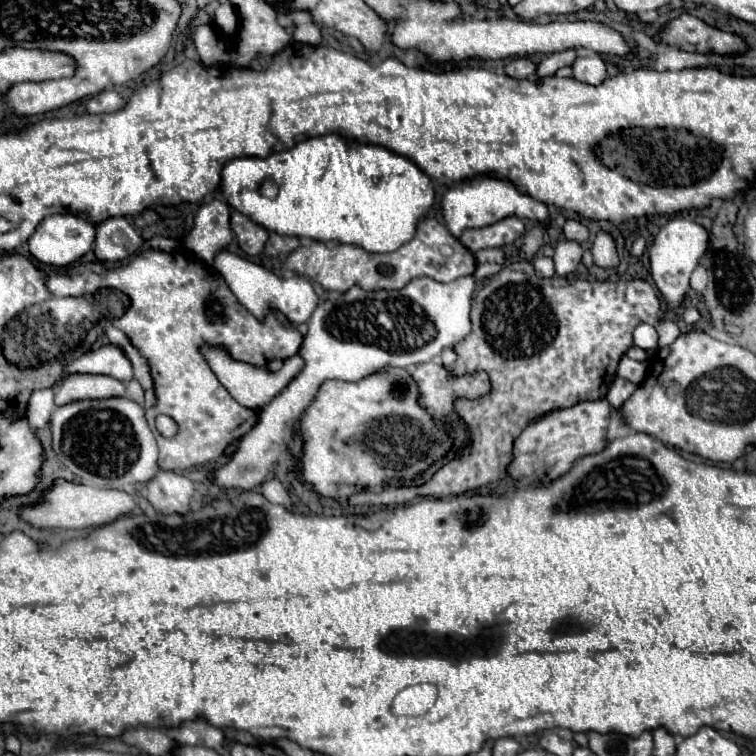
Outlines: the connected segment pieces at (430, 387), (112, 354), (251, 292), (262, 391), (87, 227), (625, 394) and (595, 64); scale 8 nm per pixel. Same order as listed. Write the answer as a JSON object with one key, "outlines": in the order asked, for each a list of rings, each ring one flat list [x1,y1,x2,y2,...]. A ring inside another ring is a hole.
{"outlines":[[[436,361,420,365,412,373,412,379,414,379,416,387,418,387,418,403,432,415,434,421,440,421,448,413,452,413,454,411,454,401,458,397,464,397,468,401,476,401,476,399,480,399,480,397,484,397,484,395,490,393,490,379,488,379,486,371,476,371,476,373,466,373,466,375,454,375,448,367,444,367,442,363,436,363]],[[104,345,96,351,88,351,76,361,72,361,66,369,64,375,70,373,86,373,86,375,108,375,114,377,122,383,132,379,132,365,128,357,114,345]],[[222,251,222,253,216,255,214,269,226,281,230,291,234,291,236,299,260,321,270,313,270,307,274,307,276,311,284,313,290,323,300,325,300,323,306,323,310,319,314,307,318,305,318,295,314,293,310,281,304,279,304,277,280,279,274,273,258,267,256,263,252,263,248,259,242,259,242,257,238,257,234,253,228,253,228,251]],[[204,345,202,347,202,355,208,359,212,371,218,375,220,383,230,391,230,395,240,405,246,405,250,409,262,409,264,405,268,405,304,367,304,359,300,355,292,355,290,359,286,359,284,365,282,365,282,369,276,371,276,373,270,373,268,369,260,369,260,367,254,367,254,365,248,365,248,363,234,361,234,359,230,359,230,355,222,347]],[[50,215,28,241,40,263,64,267,78,261,94,245,94,225,76,215]],[[616,377,614,383,612,383,612,387,610,387,610,391,608,391,608,395,606,395,606,399,610,401,610,405,612,405,614,409,618,409,618,407,622,407,622,403,634,393,634,389,636,389,634,383]],[[598,55,590,57,578,57,572,65,574,69,574,79,590,85,598,85,606,79,606,65]]]}

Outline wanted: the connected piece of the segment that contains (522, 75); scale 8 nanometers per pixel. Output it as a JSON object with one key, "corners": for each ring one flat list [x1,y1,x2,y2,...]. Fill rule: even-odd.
{"corners":[[518,57,506,65,506,75,516,77,516,79,526,79,526,77,532,77,536,73,536,69,538,69,538,65,532,63,528,57]]}

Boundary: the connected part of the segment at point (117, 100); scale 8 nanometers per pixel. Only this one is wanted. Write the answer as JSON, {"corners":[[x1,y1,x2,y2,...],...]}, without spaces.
{"corners":[[114,90,103,91,97,96,92,97,86,104,88,113,112,113,124,107,124,99]]}

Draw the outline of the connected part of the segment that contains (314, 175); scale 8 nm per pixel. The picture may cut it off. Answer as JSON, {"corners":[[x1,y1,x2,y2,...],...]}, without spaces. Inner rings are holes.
{"corners":[[336,133,322,137,310,137,292,149,272,153,266,159,244,157,232,159,222,169,222,195,228,203,254,219,254,223,276,231,280,235,310,237,316,241,336,241,362,247,368,253,396,251,402,243,408,243,418,221,428,213,435,202,434,187,430,177,418,169,418,165,382,145,368,145,348,141]]}

